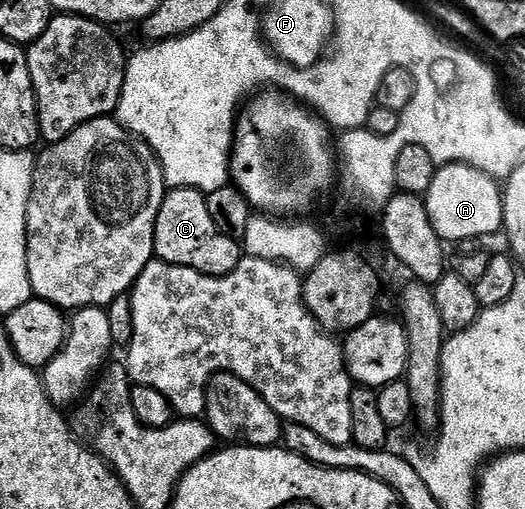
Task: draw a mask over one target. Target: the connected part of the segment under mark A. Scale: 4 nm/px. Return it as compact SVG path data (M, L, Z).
M444 164L439 167L432 186L424 197L428 218L443 242L478 240L481 236L501 233L503 189L493 176L484 174L468 164Z

